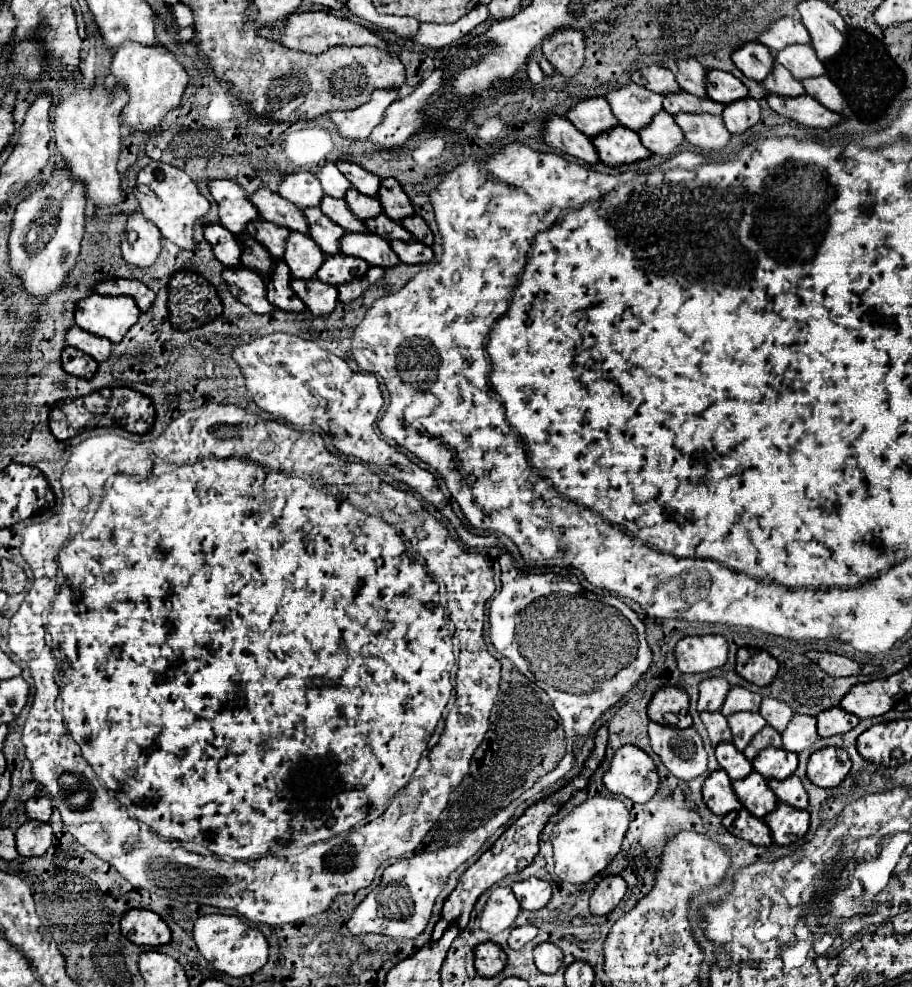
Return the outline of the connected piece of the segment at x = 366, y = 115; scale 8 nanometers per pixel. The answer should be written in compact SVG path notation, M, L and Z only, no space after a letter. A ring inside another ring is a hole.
M377 89L371 95L371 101L365 105L351 109L351 111L335 111L331 115L337 115L337 131L347 139L367 139L383 121L385 109L399 99L399 89Z

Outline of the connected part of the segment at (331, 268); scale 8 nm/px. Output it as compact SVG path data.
M327 255L323 267L317 271L317 279L329 285L341 285L353 279L363 279L369 265L359 257L347 255Z

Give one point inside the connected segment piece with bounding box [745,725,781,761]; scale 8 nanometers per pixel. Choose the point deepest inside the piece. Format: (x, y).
(768, 737)

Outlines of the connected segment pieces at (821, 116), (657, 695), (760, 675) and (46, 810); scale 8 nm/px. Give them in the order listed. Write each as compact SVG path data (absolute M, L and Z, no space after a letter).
M765 93L769 107L775 113L781 113L801 125L807 127L823 127L829 129L833 125L837 125L841 119L839 113L833 113L829 109L825 109L819 101L811 99L809 95L799 95L799 97L779 97L779 95L769 95Z
M661 687L653 693L649 707L647 707L647 715L651 721L657 723L667 723L665 715L667 713L683 713L689 709L689 695L681 689L681 687Z
M741 647L737 651L737 673L755 685L769 685L775 679L777 669L777 659L773 659L767 651L753 647Z
M33 797L27 801L25 807L29 819L37 819L37 821L49 821L51 809L53 809L53 801L49 797Z

